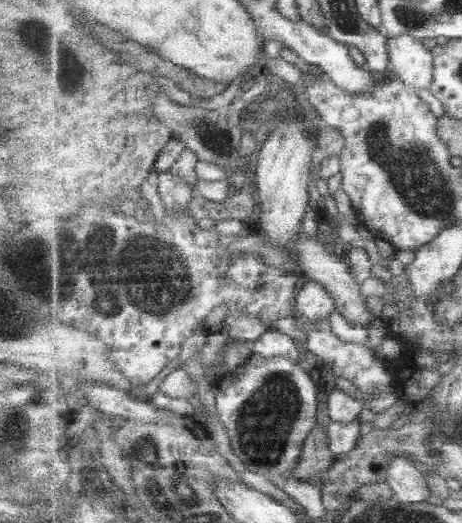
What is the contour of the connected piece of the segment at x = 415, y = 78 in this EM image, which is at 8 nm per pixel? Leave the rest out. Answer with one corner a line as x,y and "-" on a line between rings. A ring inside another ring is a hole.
411,34
390,38
390,69
392,76
402,80
410,89
421,92
434,85
436,72
435,56
432,49
427,49
423,39
417,39

